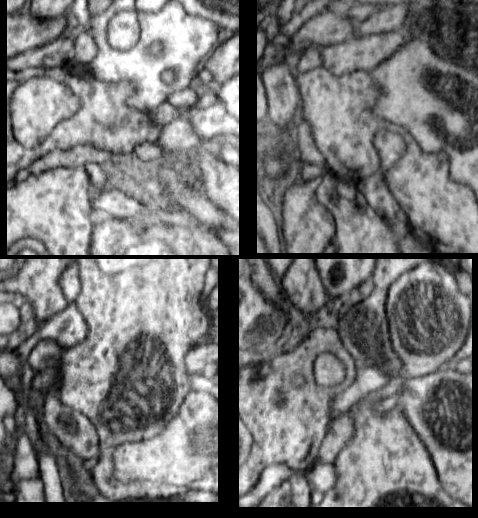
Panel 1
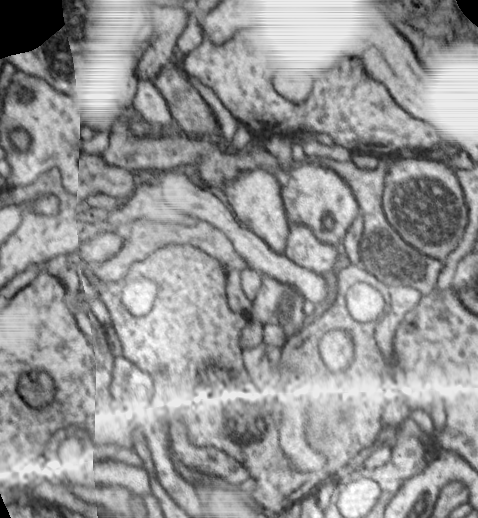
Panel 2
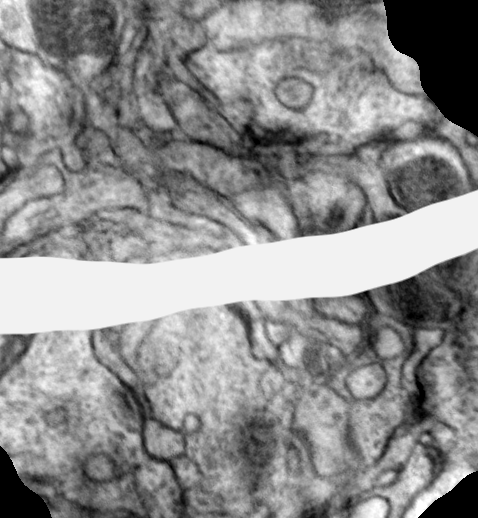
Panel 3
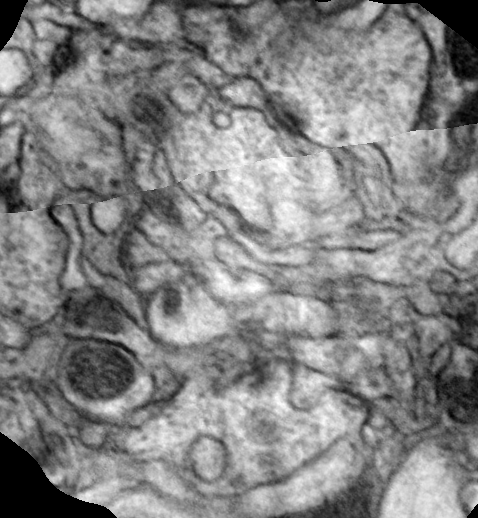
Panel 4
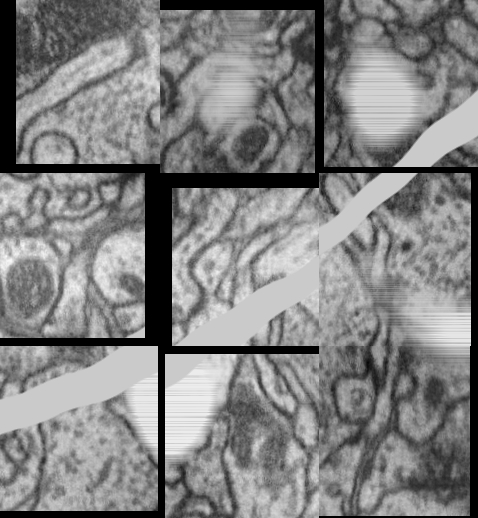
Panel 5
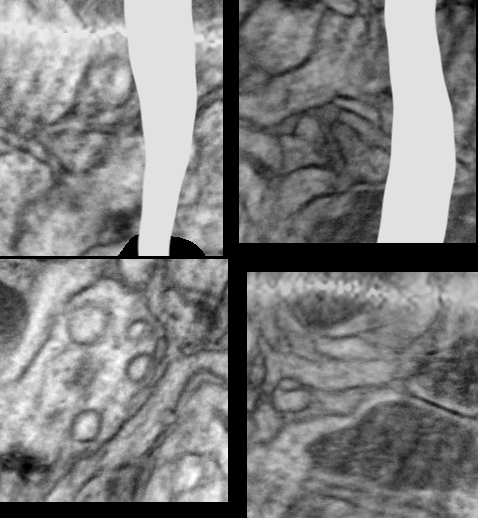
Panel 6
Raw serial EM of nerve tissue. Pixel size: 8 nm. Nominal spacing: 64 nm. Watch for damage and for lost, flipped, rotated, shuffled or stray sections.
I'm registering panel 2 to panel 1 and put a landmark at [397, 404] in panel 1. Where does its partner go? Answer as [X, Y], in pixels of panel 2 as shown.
[441, 303]

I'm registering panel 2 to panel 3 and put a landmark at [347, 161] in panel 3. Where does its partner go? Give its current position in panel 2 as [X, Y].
[341, 168]

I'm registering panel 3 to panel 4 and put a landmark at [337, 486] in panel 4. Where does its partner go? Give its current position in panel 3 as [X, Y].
[248, 11]

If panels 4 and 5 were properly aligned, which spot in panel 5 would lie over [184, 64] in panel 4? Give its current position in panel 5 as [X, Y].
[375, 419]

